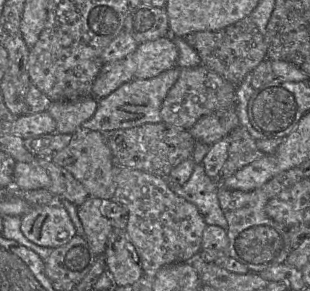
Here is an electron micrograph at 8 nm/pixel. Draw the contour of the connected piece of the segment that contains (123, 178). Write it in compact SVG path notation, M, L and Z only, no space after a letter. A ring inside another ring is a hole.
M114 165L113 200L127 209L125 232L136 250L144 275L153 275L162 267L189 262L202 250L202 236L207 224L191 202L175 194L166 178L144 171Z

